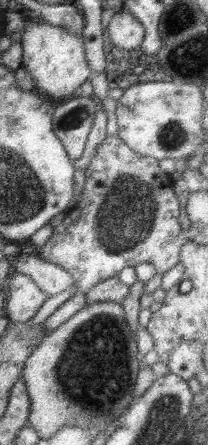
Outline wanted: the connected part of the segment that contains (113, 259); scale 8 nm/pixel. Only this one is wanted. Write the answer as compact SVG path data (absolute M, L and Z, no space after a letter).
M108 136L97 148L95 157L85 170L85 186L78 203L66 211L64 221L54 227L52 237L38 253L40 258L68 271L75 279L77 286L75 294L44 322L46 335L88 306L86 292L90 288L105 279L118 275L124 267L135 266L138 263L152 263L157 269L159 278L174 265L180 263L180 249L188 240L188 235L187 231L181 229L178 221L181 207L174 185L175 176L162 171L158 160L135 153L118 136Z

